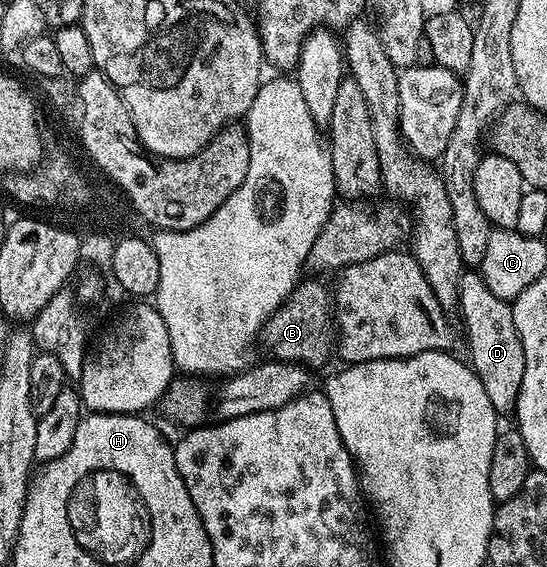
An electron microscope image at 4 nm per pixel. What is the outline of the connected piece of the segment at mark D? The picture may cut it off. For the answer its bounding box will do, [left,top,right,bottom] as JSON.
[458,271,525,414]

